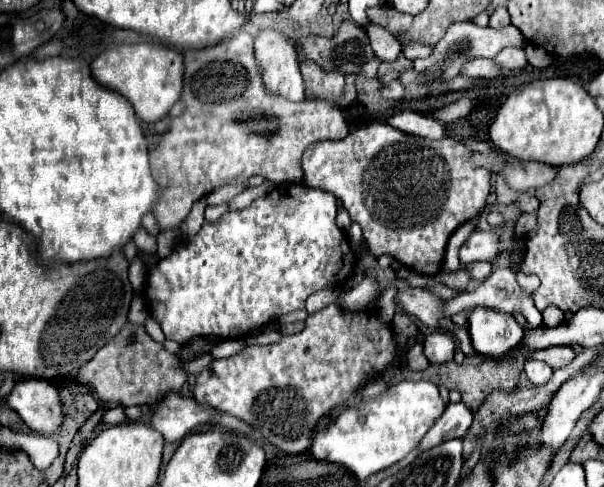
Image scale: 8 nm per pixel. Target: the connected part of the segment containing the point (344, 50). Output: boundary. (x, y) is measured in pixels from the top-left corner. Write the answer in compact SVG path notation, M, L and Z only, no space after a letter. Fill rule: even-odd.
M345 20L335 38L307 36L299 40L301 50L309 60L325 70L339 70L343 74L361 74L361 68L375 58L365 28ZM335 62L335 64L333 64Z

